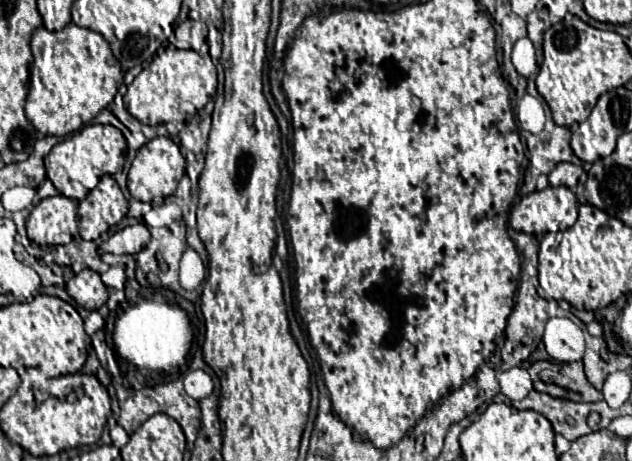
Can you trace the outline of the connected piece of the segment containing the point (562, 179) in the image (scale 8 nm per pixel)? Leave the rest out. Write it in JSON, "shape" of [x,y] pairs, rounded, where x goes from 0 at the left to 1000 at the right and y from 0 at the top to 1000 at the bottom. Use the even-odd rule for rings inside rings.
{"shape":[[[886,351],[867,377],[867,390],[870,390],[870,403],[899,403],[902,412],[908,412],[918,377],[921,377],[921,360],[911,360],[911,356],[902,356],[902,351]]]}

